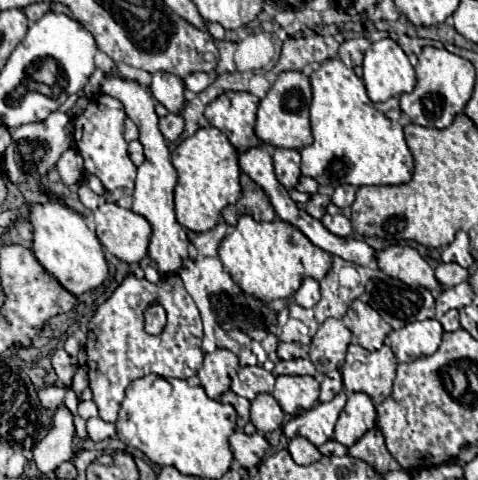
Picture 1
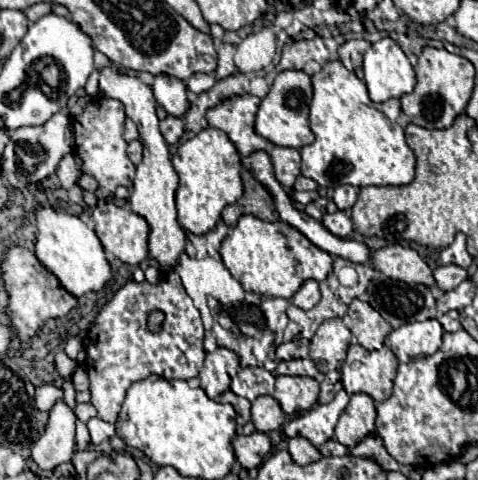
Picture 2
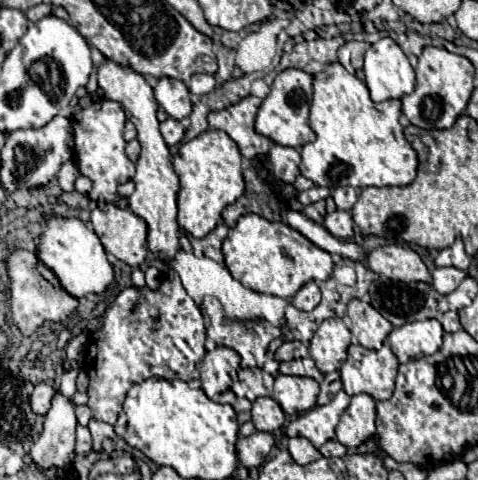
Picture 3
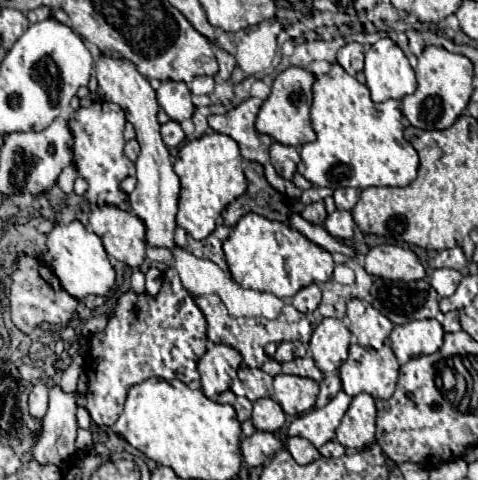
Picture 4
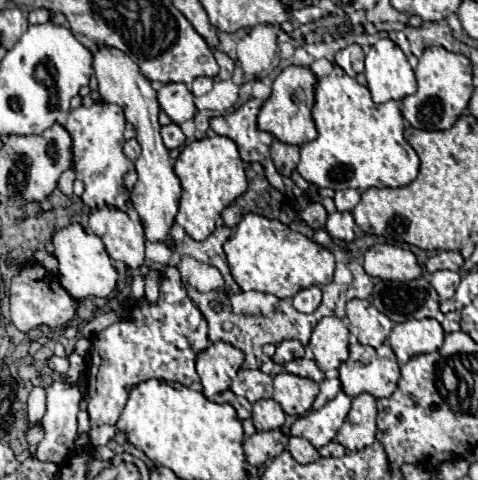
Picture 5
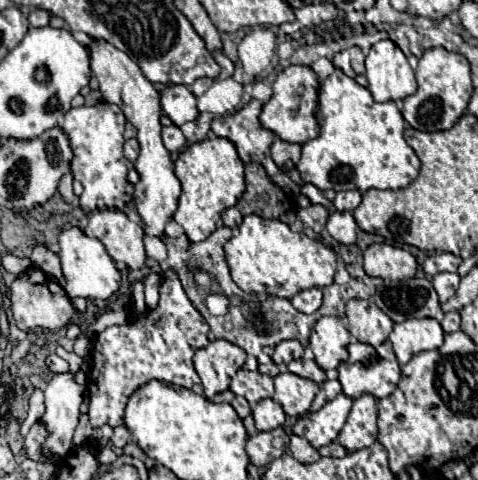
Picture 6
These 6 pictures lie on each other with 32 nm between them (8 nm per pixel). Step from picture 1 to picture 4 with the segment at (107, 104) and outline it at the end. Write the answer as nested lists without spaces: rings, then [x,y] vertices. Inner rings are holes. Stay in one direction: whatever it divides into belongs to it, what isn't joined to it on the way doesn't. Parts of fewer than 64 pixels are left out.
[[[98,100],[88,108],[78,108],[68,118],[68,128],[74,138],[74,166],[78,176],[88,182],[84,198],[90,204],[112,204],[122,206],[128,200],[128,194],[122,192],[120,184],[126,176],[134,174],[134,164],[124,156],[124,110],[118,104]]]

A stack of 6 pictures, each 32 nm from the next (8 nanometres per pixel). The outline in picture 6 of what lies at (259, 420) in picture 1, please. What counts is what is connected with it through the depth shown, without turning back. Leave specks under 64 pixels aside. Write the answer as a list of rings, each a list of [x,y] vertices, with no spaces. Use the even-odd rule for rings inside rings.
[[[260,400],[254,406],[252,416],[254,416],[254,422],[256,422],[256,430],[260,430],[260,432],[274,430],[274,428],[282,426],[284,420],[286,420],[282,406],[276,404],[274,400]]]

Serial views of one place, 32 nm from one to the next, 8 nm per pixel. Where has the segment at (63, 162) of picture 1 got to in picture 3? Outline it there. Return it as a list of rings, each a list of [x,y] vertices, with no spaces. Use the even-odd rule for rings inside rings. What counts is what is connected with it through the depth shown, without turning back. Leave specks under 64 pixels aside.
[[[74,160],[66,162],[66,164],[60,168],[60,172],[58,172],[60,188],[62,188],[64,192],[72,192],[72,190],[74,190],[74,180],[76,180],[78,176],[80,176],[80,172],[78,172],[78,168],[76,168]]]

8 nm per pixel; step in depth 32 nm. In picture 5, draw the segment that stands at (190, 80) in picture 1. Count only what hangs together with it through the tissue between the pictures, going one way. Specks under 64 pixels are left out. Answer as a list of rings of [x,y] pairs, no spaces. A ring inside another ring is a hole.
[[[196,78],[194,82],[192,82],[192,86],[190,86],[190,90],[192,90],[192,94],[194,96],[202,96],[202,94],[206,94],[210,88],[212,88],[212,84],[214,84],[214,80],[212,78]]]

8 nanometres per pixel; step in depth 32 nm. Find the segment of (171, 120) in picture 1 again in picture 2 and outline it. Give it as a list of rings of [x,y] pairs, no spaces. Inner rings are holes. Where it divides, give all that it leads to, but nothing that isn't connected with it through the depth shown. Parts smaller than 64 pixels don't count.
[[[168,116],[168,118],[164,118],[160,122],[160,132],[162,132],[162,136],[164,136],[164,140],[168,144],[176,144],[182,138],[182,134],[184,134],[184,124],[182,124],[180,118]]]

